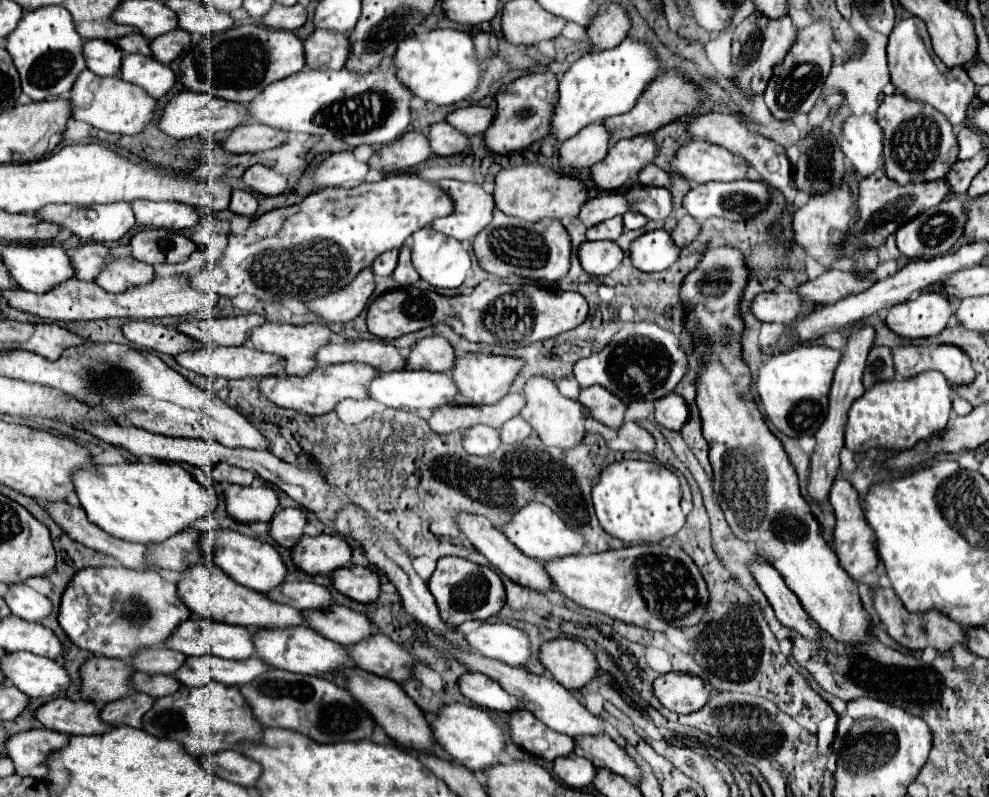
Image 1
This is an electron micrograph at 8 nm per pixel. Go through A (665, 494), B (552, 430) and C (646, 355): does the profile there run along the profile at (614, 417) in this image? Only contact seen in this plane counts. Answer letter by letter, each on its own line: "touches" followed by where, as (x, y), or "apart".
A: apart
B: touches (582, 407)
C: touches (607, 391)

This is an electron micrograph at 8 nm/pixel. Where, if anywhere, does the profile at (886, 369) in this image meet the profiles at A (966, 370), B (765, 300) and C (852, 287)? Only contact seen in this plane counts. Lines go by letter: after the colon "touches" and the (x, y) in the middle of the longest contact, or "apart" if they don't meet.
A: touches (892, 363)
B: apart
C: apart

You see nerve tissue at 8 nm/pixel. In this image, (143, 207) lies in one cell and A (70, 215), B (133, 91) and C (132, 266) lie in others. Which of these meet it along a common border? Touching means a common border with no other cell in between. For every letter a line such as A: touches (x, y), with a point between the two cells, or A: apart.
A: touches (133, 213)
B: apart
C: apart

